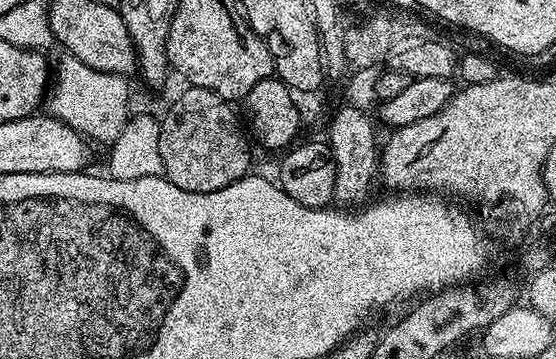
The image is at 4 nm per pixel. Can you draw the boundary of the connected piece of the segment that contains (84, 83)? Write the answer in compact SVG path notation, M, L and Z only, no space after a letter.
M65 55L55 65L55 80L47 93L47 109L52 116L67 123L74 131L90 142L112 143L130 119L129 85L120 73L95 71L79 59Z

